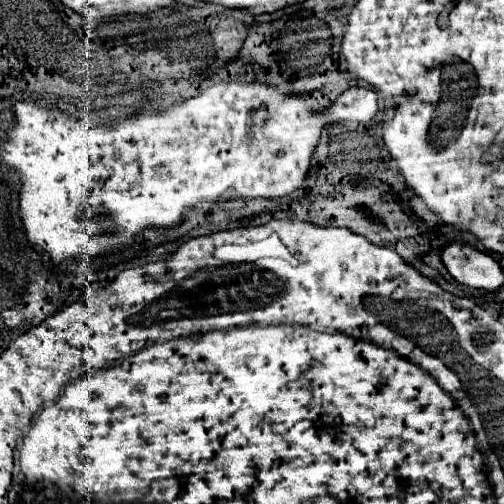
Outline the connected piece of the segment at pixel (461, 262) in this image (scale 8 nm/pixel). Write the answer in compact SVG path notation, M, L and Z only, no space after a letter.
M451 244L443 250L443 264L459 284L475 286L487 292L495 292L495 288L503 286L503 270L491 256L487 256L487 260L483 256L469 258L461 256L463 250L465 248L459 244Z

